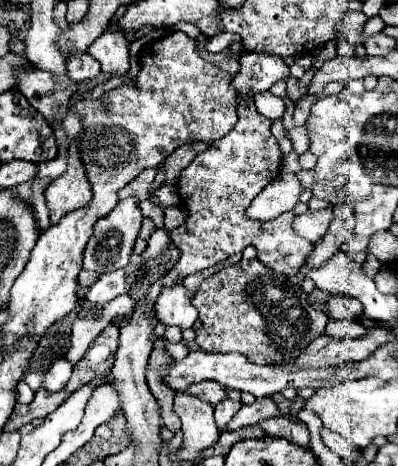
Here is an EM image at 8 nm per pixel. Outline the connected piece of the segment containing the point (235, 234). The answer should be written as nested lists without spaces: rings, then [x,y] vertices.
[[[252,100],[240,104],[236,112],[238,122],[230,134],[218,142],[212,142],[210,148],[198,154],[178,178],[178,192],[182,198],[182,208],[186,210],[186,220],[182,226],[174,228],[170,236],[180,248],[180,262],[166,276],[152,284],[146,295],[152,304],[156,302],[162,286],[172,286],[178,278],[186,278],[188,274],[210,268],[220,260],[242,252],[246,246],[254,246],[258,252],[256,258],[262,264],[286,276],[298,274],[304,258],[312,250],[312,244],[306,238],[300,238],[292,228],[296,218],[294,212],[286,212],[268,222],[246,218],[250,202],[276,176],[282,152],[270,132],[272,122],[258,114]]]

